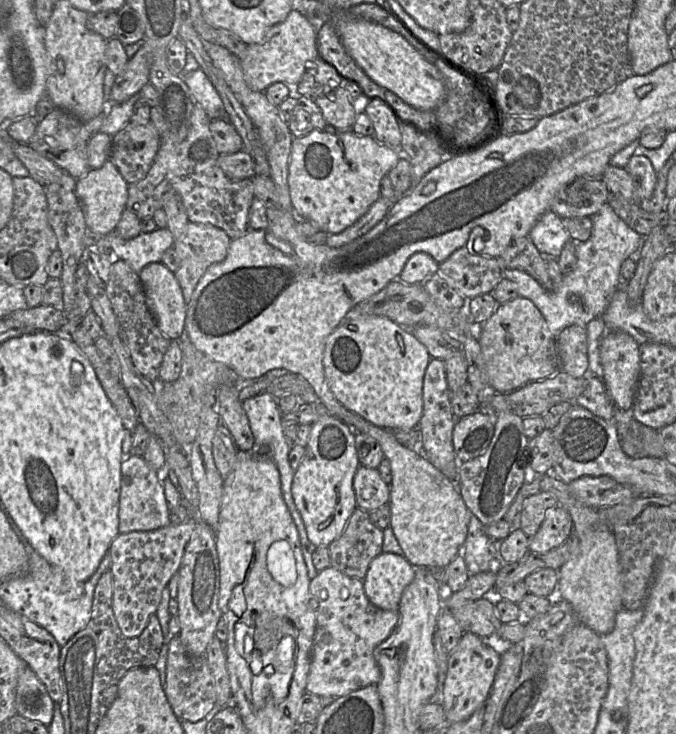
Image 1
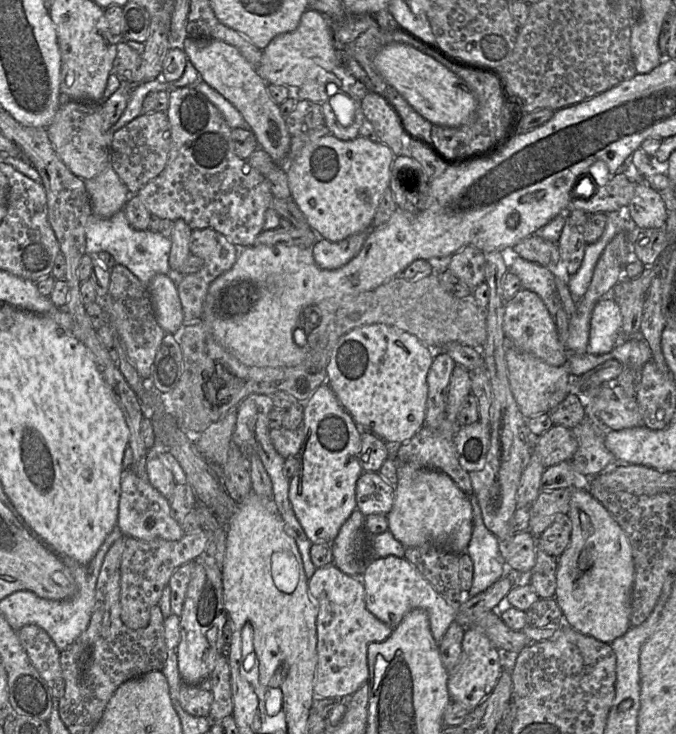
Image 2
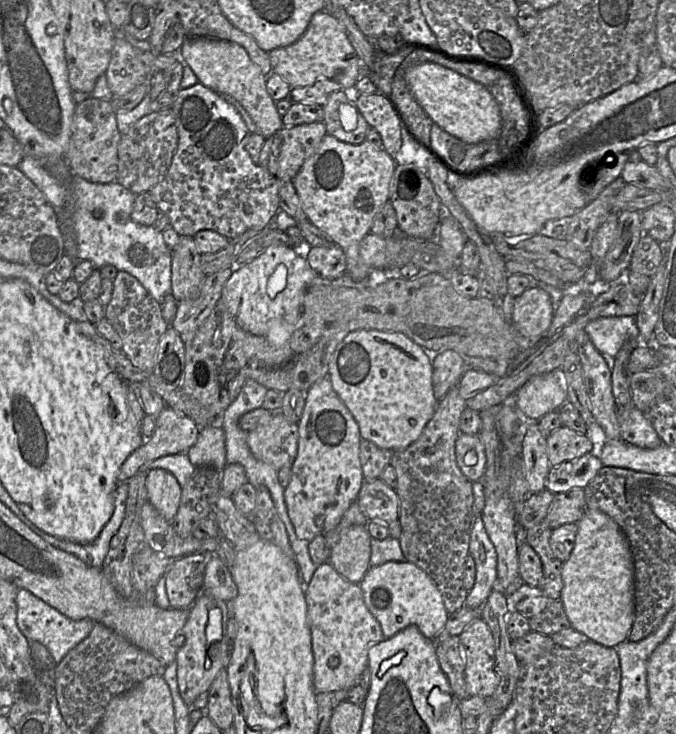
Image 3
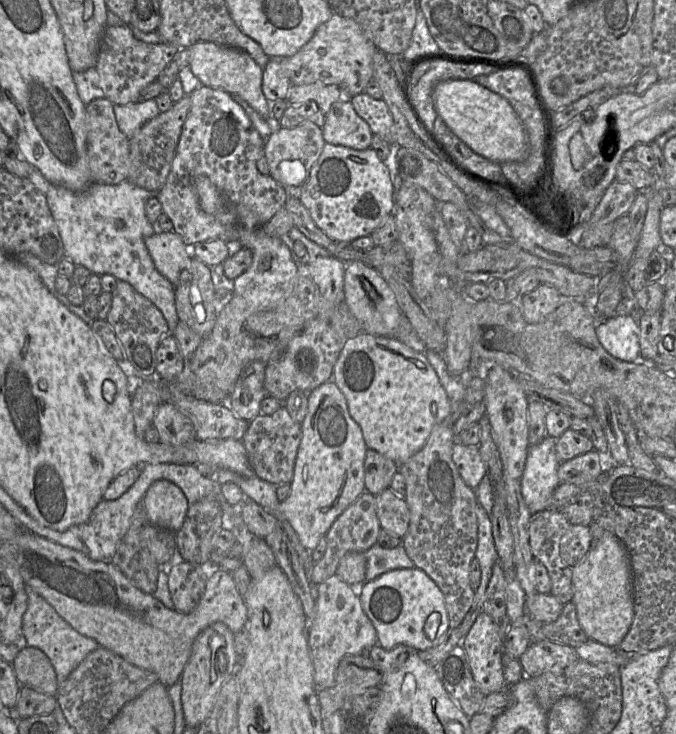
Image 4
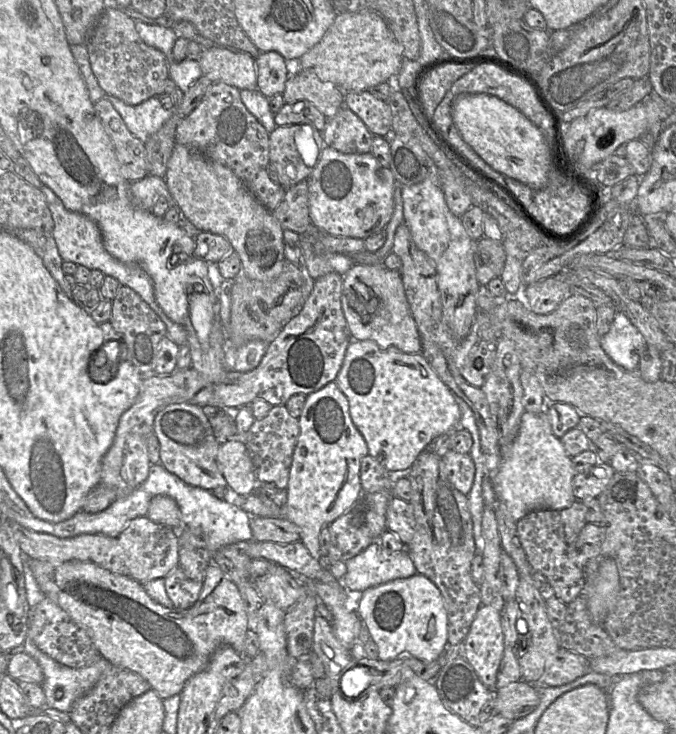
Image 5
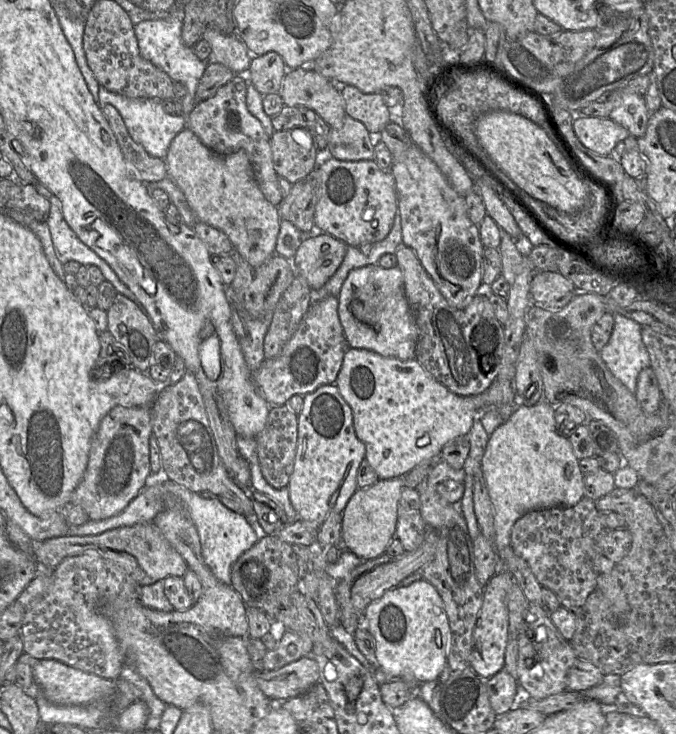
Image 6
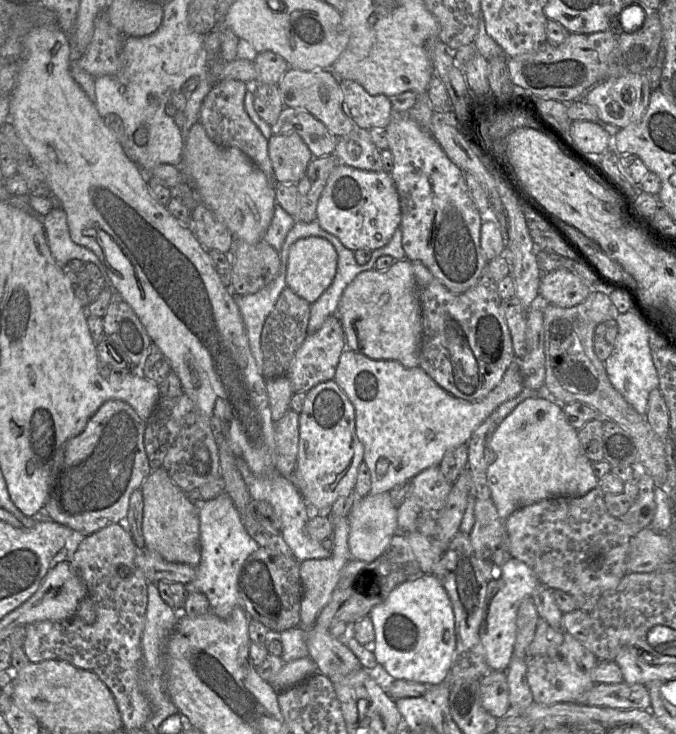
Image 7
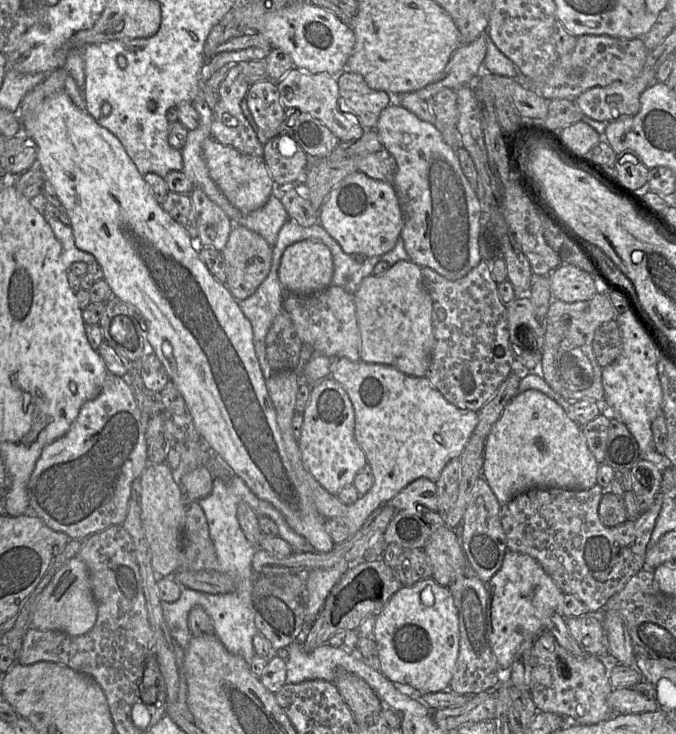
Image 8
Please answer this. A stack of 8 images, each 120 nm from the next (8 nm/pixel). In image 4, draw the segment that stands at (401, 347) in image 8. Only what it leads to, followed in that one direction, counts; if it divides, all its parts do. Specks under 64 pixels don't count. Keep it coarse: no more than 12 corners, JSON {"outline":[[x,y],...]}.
{"outline":[[345,262],[345,302],[374,336],[425,352],[387,282]]}

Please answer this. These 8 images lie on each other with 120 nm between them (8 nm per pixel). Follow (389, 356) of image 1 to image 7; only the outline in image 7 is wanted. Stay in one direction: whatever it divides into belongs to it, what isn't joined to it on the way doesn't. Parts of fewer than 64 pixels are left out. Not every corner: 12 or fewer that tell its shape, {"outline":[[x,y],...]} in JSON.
{"outline":[[350,349],[355,408],[370,495],[467,444],[524,388],[518,361],[485,398]]}

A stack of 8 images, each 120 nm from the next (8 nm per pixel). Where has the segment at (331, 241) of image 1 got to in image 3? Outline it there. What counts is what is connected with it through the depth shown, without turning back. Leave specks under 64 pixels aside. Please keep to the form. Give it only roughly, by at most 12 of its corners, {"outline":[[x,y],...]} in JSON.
{"outline":[[337,244],[309,246],[302,256],[323,279],[346,274]]}

